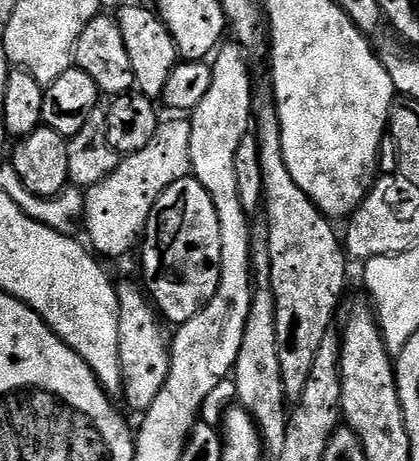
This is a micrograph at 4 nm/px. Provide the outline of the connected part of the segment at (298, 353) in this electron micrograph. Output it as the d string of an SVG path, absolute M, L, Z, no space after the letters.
M256 83L251 97L251 119L253 135L261 156L261 182L263 183L262 211L267 211L267 242L271 259L271 289L275 299L275 321L277 322L277 358L281 358L281 378L288 401L301 398L301 390L305 390L305 381L309 379L309 370L313 366L313 358L317 358L317 350L321 342L332 331L331 323L335 320L335 311L339 308L339 299L347 288L347 262L349 256L345 251L344 241L340 233L335 233L336 225L323 215L317 205L309 199L293 182L293 174L289 174L289 166L285 166L285 154L281 146L281 118L277 110L275 93L270 83Z

